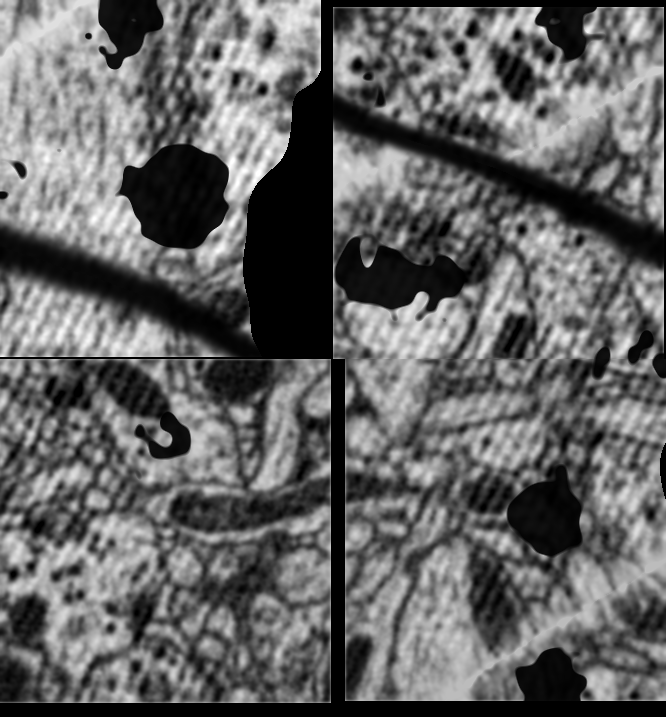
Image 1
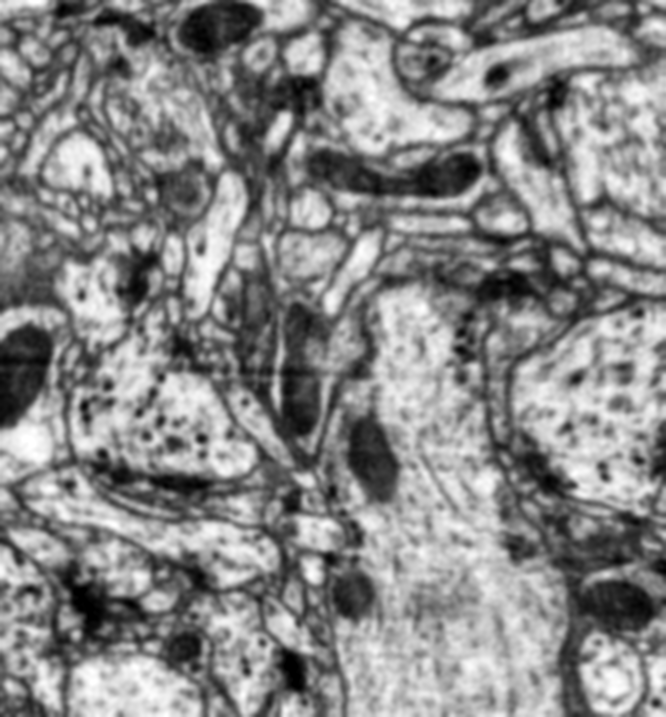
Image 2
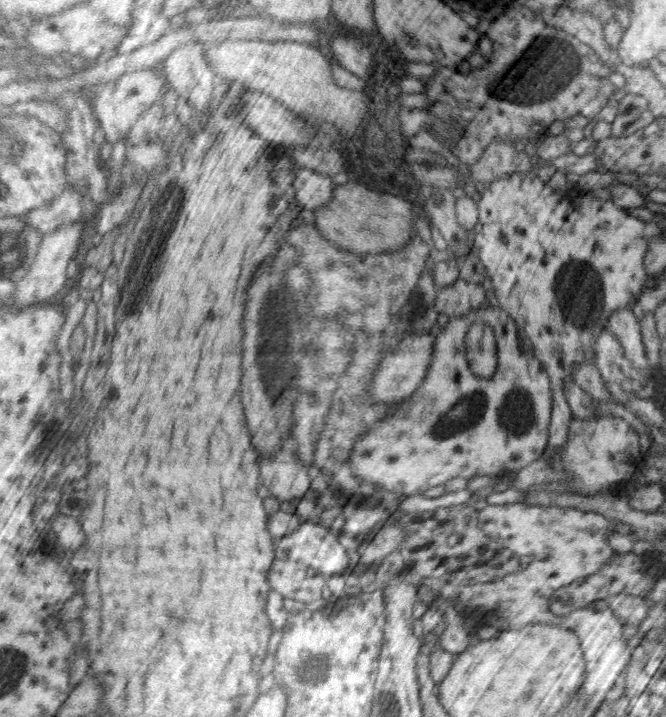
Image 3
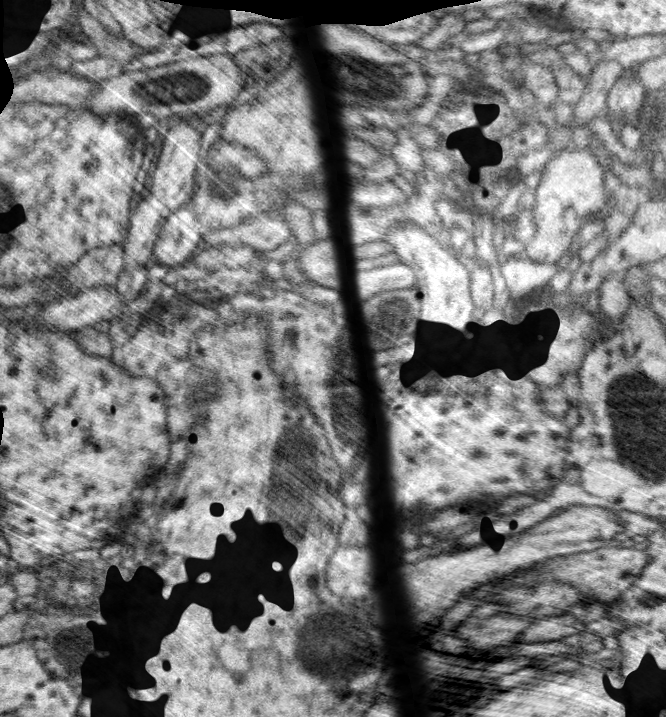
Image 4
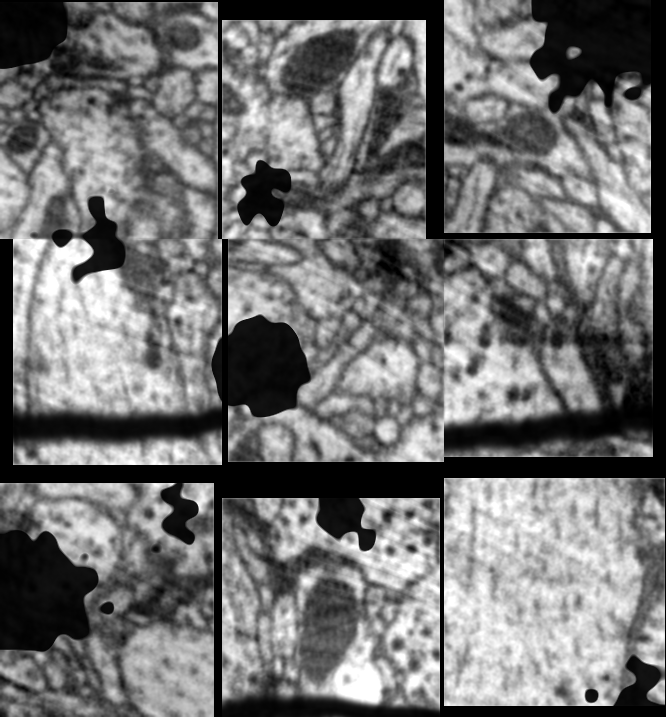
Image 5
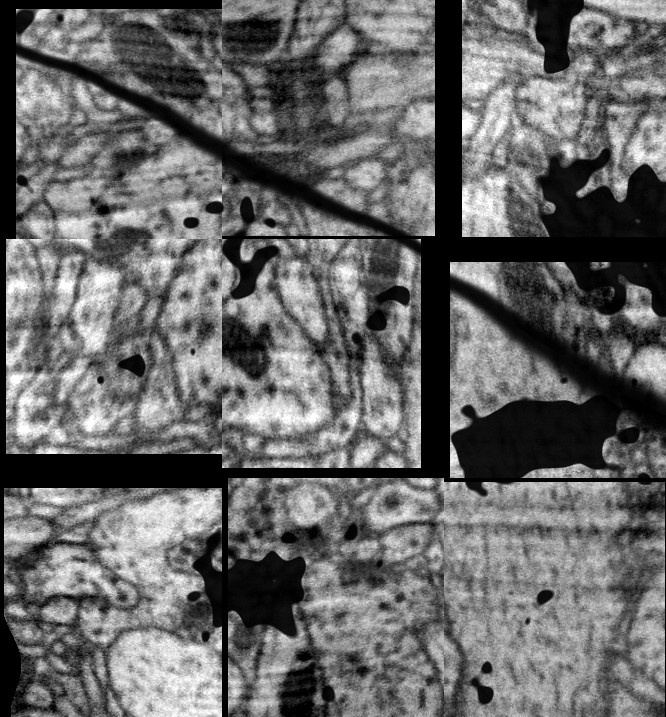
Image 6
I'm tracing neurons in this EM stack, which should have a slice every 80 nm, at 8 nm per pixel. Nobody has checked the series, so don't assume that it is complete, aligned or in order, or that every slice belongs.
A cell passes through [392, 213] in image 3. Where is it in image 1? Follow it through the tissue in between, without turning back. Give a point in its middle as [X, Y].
[301, 576]

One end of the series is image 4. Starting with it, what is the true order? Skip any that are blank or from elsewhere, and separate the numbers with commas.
4, 2, 5, 1, 6, 3

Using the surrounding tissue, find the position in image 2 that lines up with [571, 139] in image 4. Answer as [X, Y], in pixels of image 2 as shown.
[74, 113]

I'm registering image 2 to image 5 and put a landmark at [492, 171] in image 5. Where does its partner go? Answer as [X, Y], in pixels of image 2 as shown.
[391, 222]

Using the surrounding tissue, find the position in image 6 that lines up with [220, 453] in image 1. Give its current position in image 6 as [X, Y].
[242, 113]

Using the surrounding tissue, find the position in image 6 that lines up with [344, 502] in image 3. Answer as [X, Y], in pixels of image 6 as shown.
[329, 450]

